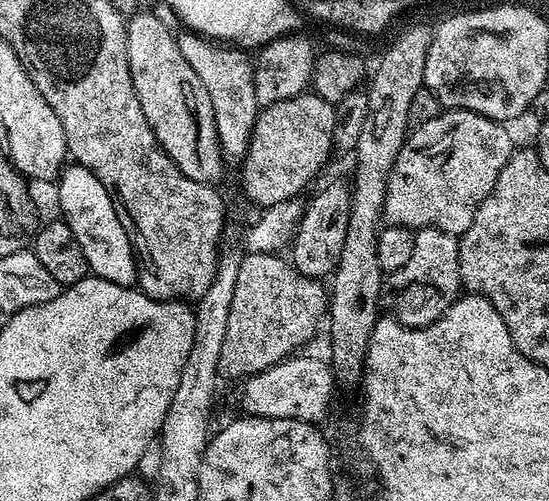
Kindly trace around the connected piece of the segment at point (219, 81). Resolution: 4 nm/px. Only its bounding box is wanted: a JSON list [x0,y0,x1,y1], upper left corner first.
[177,30,260,161]

